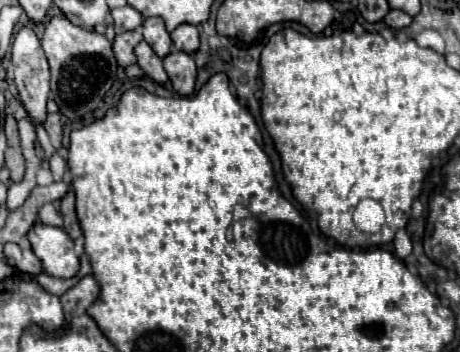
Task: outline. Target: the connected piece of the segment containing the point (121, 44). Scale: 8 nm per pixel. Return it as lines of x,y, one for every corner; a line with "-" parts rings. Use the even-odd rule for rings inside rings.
141,27
139,29
133,29
133,31
123,31
123,33
117,33
115,35
115,41
113,41
113,53
117,57
117,63
121,67
127,67
127,65
133,65
137,63
135,59
135,45
143,39
141,35

